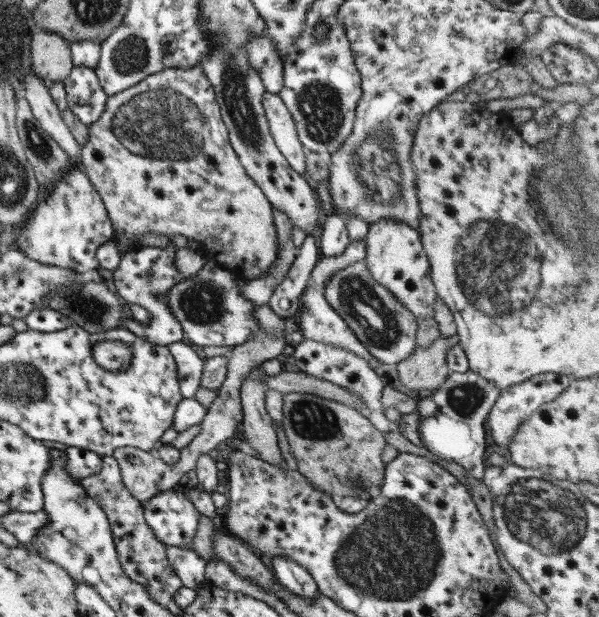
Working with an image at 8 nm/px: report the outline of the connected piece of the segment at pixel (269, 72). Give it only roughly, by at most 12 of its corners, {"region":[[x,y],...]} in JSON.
{"region":[[266,33],[247,40],[247,57],[266,92],[279,95],[284,59]]}

